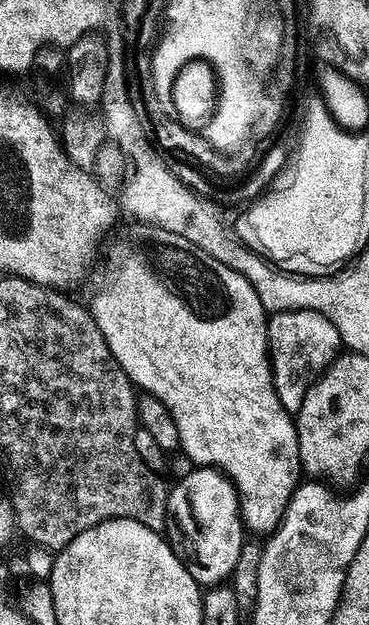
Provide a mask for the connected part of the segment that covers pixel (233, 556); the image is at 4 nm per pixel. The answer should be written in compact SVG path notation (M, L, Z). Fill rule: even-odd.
M197 467L196 469L189 469L185 476L178 481L177 484L172 484L169 493L169 509L171 512L172 522L177 522L177 531L181 534L181 547L183 558L185 560L185 568L191 573L191 577L195 577L195 581L202 585L219 585L222 584L229 574L237 567L237 562L241 559L241 550L245 547L245 535L247 536L247 528L241 518L241 500L237 494L237 488L234 486L232 479L224 471L216 467Z

